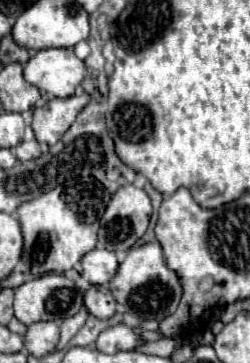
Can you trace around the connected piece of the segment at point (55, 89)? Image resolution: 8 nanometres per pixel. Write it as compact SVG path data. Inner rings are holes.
M73 48L39 50L23 66L23 76L43 94L65 98L73 96L85 78L85 64L75 56Z

